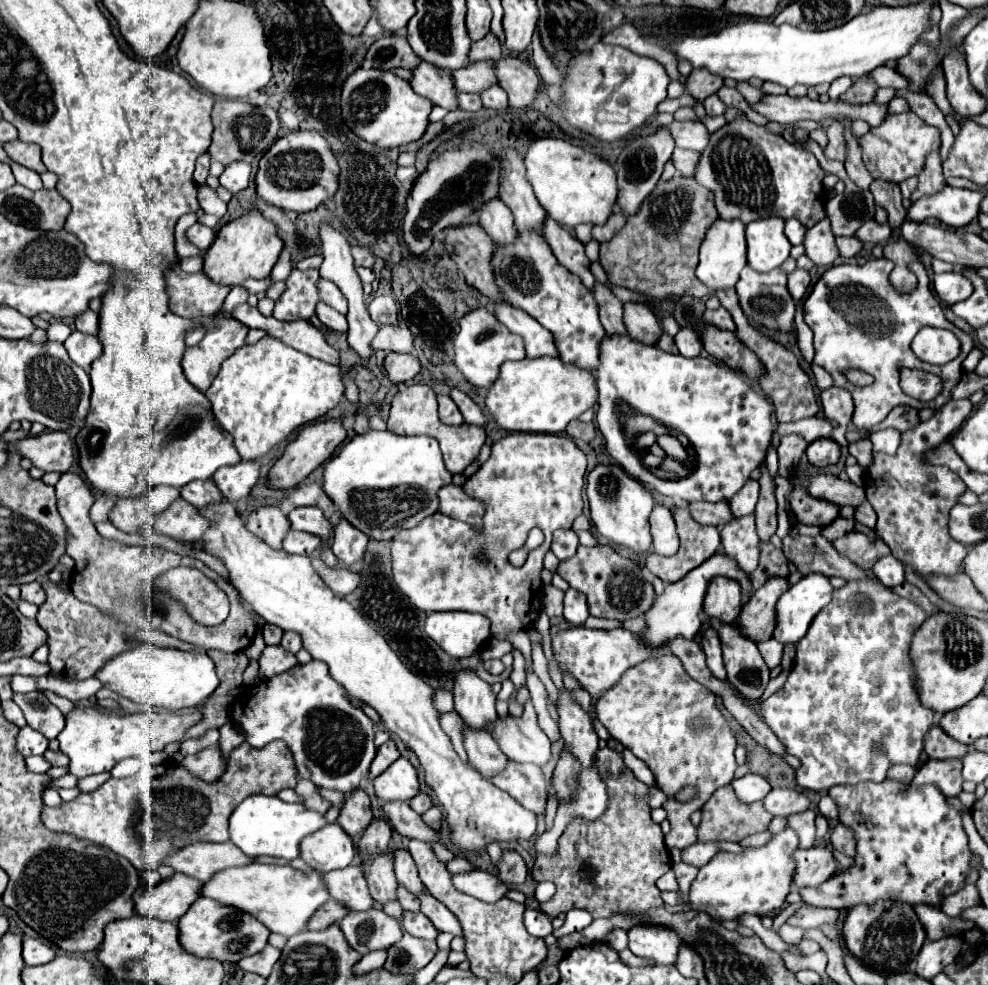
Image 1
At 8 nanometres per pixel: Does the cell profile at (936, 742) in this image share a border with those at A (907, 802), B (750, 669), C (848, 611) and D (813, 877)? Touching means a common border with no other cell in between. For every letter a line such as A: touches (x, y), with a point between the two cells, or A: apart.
A: apart
B: apart
C: touches (924, 735)
D: apart

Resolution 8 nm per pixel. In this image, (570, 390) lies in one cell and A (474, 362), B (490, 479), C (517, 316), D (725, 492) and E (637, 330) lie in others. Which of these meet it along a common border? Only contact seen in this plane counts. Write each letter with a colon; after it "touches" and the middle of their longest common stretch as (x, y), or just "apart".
A: touches (501, 366)
B: touches (535, 432)
C: touches (542, 356)
D: touches (597, 389)
E: apart

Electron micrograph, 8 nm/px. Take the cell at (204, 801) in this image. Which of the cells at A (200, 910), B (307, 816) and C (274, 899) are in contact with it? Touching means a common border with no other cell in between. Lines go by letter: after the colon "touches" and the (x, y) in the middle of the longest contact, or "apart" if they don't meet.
A: apart
B: touches (242, 801)
C: apart

